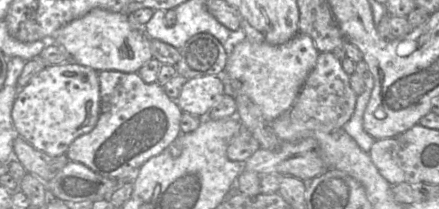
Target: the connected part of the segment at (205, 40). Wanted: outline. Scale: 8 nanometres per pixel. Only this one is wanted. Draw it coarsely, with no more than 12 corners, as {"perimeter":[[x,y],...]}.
{"perimeter":[[208,33],[180,50],[176,75],[187,80],[217,76],[227,52]]}

